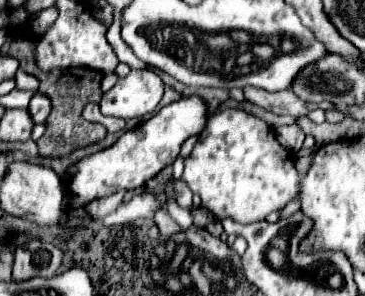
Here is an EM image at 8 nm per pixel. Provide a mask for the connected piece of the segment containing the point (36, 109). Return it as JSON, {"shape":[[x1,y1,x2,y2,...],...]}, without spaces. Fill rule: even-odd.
{"shape":[[34,93,30,105,28,105,28,111,30,115,34,115,34,123,44,123,52,111,52,103,50,103,50,97,44,95,44,93]]}

